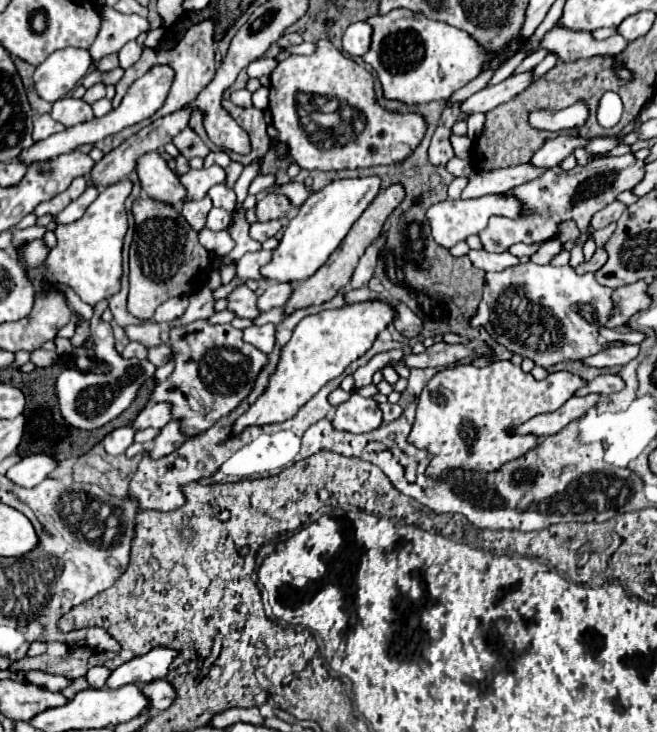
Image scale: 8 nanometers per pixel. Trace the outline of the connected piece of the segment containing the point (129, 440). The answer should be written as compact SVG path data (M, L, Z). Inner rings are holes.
M130 425L118 427L110 435L104 437L102 445L108 455L122 455L134 443L134 435L136 435L136 431Z

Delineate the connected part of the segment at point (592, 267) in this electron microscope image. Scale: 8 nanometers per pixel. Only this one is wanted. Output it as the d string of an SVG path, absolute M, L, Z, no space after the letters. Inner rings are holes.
M598 249L590 261L584 261L582 265L576 267L576 273L578 273L578 275L584 275L584 273L588 273L588 271L596 273L596 271L606 263L606 259L608 259L606 251L604 251L604 249Z

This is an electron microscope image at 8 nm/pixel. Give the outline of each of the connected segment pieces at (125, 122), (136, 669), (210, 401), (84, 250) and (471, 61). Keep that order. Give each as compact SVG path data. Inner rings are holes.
M156 65L152 67L144 77L140 77L138 81L134 81L128 89L128 93L124 95L122 103L112 109L110 113L106 113L104 117L94 117L92 121L86 121L86 123L78 123L74 127L68 127L60 133L54 133L50 135L48 139L42 139L42 141L36 141L34 147L22 151L22 155L18 155L16 159L20 163L24 163L26 167L30 163L44 163L44 161L52 161L52 159L58 159L58 155L64 155L64 153L70 153L70 151L76 151L80 145L86 145L86 143L96 143L108 135L114 135L118 131L122 131L124 127L130 127L134 123L140 123L148 117L152 117L162 105L164 105L164 99L170 91L170 85L174 81L174 69L170 65Z
M156 647L150 653L134 657L130 661L126 661L124 665L120 665L118 669L114 669L110 673L110 677L106 679L106 687L118 689L128 683L144 685L144 683L150 683L156 679L164 679L174 657L176 657L174 649Z
M208 321L170 329L170 347L174 351L174 371L164 383L156 385L152 403L170 403L172 419L180 421L180 431L188 437L204 433L220 417L234 411L252 391L256 375L268 361L262 351L242 341L240 329L208 325Z
M128 179L102 189L96 201L86 209L86 213L78 221L56 227L58 245L46 257L48 275L60 283L70 285L80 295L80 299L92 307L98 301L108 299L120 291L122 241L128 229L124 201L130 191L132 183Z
M394 9L388 15L376 15L368 19L368 23L374 33L364 61L376 71L386 99L402 101L406 105L442 101L480 73L484 49L462 29L426 19L408 9Z

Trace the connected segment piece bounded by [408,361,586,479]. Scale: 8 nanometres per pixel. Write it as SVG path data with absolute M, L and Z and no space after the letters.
M498 361L488 367L446 367L424 387L408 441L432 455L426 475L434 479L438 479L442 471L454 467L496 471L540 443L540 437L534 435L508 435L510 427L522 425L540 413L556 411L584 385L586 381L566 371L558 371L548 375L544 381L536 381L512 361Z

